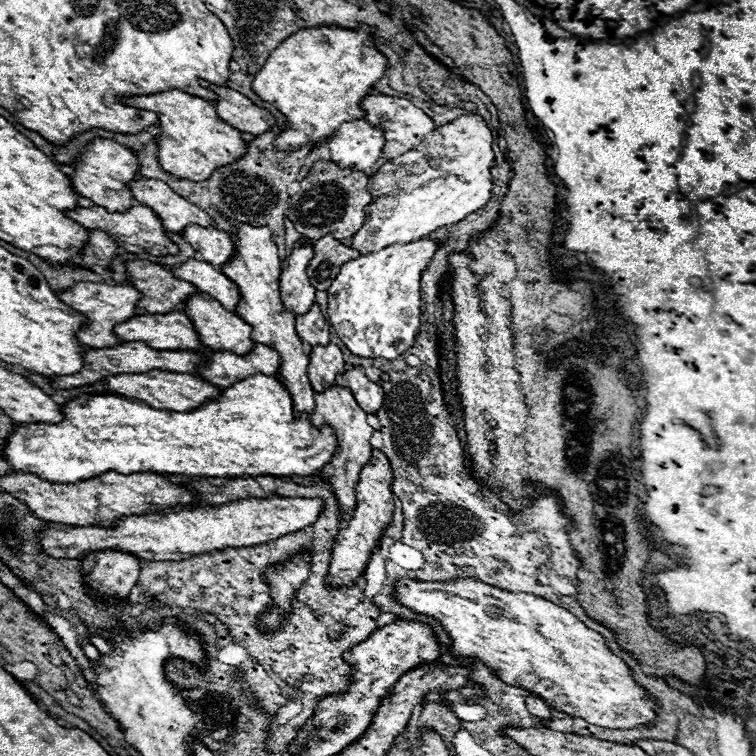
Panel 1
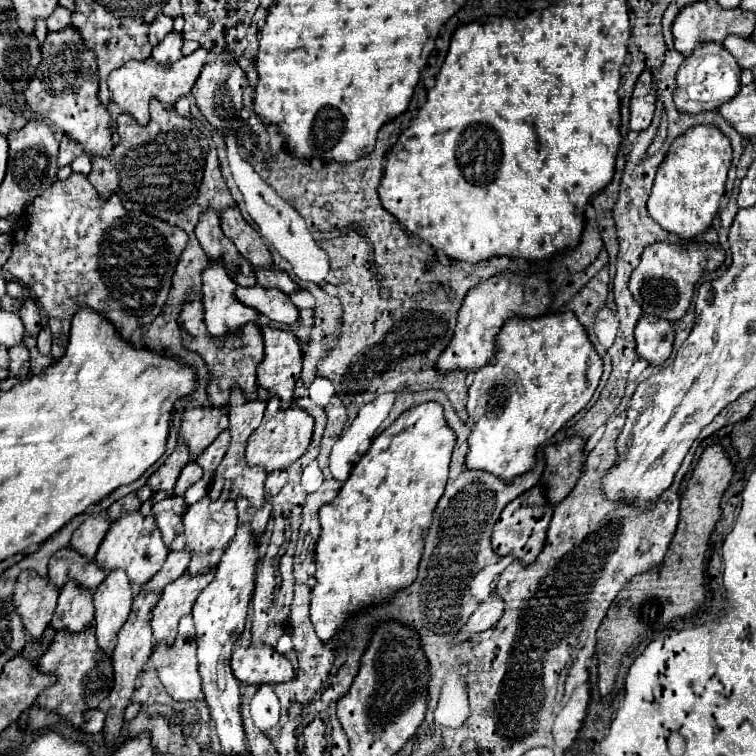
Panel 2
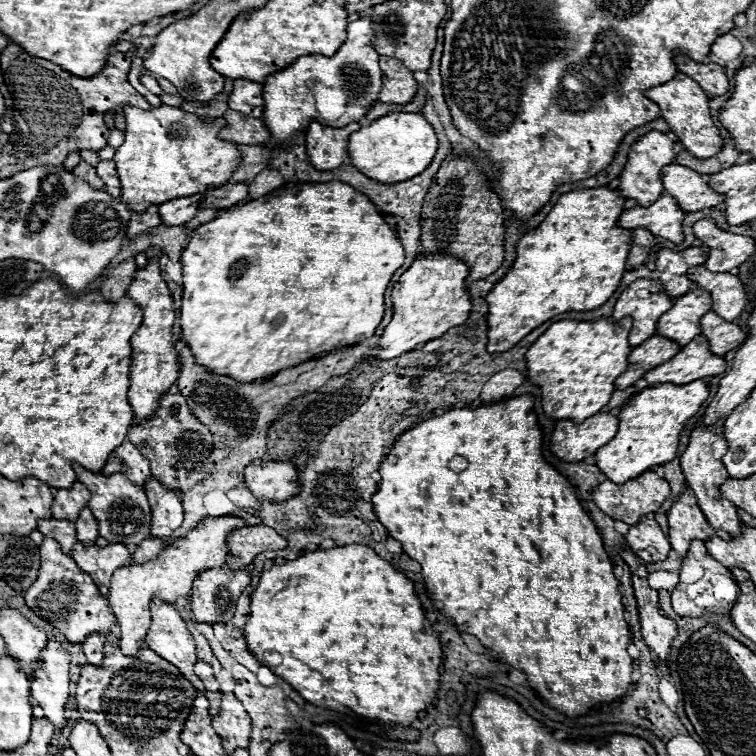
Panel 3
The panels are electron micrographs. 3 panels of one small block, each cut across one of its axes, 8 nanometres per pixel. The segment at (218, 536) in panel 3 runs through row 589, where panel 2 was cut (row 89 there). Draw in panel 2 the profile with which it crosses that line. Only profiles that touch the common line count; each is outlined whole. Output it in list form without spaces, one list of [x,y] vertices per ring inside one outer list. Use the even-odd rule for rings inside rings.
[[[198,48],[190,56],[184,56],[182,60],[170,66],[152,64],[150,58],[144,62],[130,60],[122,68],[116,68],[114,72],[110,72],[108,88],[112,92],[112,100],[120,106],[120,110],[130,114],[140,126],[146,126],[150,120],[150,114],[148,114],[150,100],[156,98],[160,104],[164,104],[164,108],[172,108],[180,96],[188,96],[192,92],[192,86],[196,78],[200,76],[206,62],[208,62],[208,50],[204,48]]]

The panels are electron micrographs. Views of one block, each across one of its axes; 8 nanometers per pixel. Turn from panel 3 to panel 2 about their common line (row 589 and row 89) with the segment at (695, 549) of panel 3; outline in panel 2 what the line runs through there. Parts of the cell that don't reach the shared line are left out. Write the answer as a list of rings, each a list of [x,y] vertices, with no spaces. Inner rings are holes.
[[[700,44],[690,58],[684,60],[676,74],[674,104],[680,114],[696,116],[700,112],[718,110],[718,106],[730,102],[740,88],[740,68],[734,56],[722,44]]]

